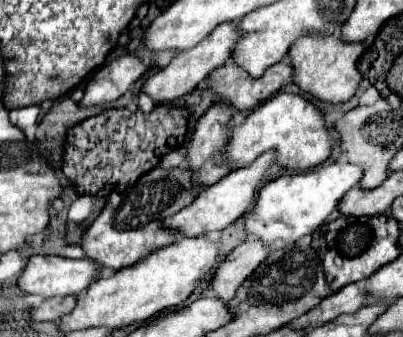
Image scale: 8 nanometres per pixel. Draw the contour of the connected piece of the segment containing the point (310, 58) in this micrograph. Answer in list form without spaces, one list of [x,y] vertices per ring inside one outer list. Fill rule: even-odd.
[[[325,35],[325,37],[301,37],[293,43],[289,51],[289,61],[295,69],[293,81],[313,97],[319,97],[329,103],[343,103],[349,101],[359,83],[361,73],[357,69],[357,59],[363,55],[365,43],[347,43],[339,35]]]

